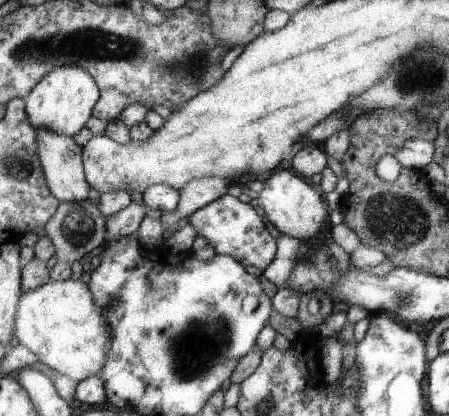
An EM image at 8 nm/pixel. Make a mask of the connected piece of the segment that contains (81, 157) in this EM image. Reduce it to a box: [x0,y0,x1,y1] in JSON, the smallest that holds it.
[39,129,93,202]

